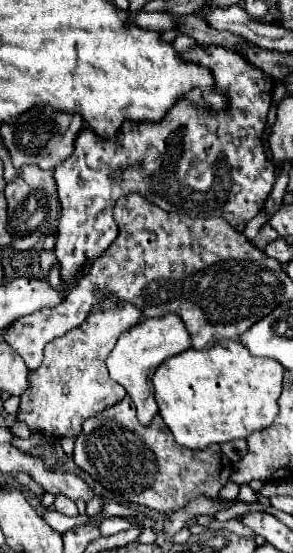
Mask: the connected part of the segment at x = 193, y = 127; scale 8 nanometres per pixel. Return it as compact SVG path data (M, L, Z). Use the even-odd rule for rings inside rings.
M197 46L197 48L193 48L193 50L181 52L181 58L185 58L185 60L189 60L189 62L197 62L197 64L201 64L201 66L207 66L207 68L213 72L213 78L215 78L217 88L221 88L221 90L225 90L225 92L229 94L229 102L231 102L229 110L227 110L227 112L211 112L211 110L207 108L207 104L203 102L201 92L199 92L199 90L191 90L191 92L189 92L181 102L177 102L175 108L171 108L169 114L167 114L161 122L157 122L157 124L151 124L151 122L147 122L147 124L129 124L129 122L125 122L125 124L123 124L123 130L119 130L117 136L115 136L113 140L103 140L103 138L95 136L93 130L87 130L87 128L79 132L79 136L77 136L77 140L75 140L75 150L73 150L73 154L71 154L67 160L63 160L61 164L55 166L55 182L57 182L59 202L61 202L61 208L63 208L63 210L61 210L61 218L59 218L59 226L57 226L55 256L57 256L57 260L59 260L59 274L61 274L61 280L63 280L63 282L69 282L69 278L73 278L73 274L77 274L77 270L81 270L81 266L85 266L89 260L93 262L95 258L99 258L99 256L109 248L109 244L117 238L117 222L113 220L113 206L115 206L115 202L117 202L121 196L125 196L125 194L129 194L129 192L139 192L139 194L143 194L145 198L151 198L151 202L155 202L159 208L171 210L171 212L177 212L177 214L185 214L185 216L189 216L189 218L213 218L213 216L221 216L221 218L225 218L225 220L233 226L233 230L237 230L237 232L243 232L245 224L247 224L249 220L253 220L253 218L261 212L263 202L267 200L267 196L269 196L269 192L271 192L271 188L273 188L273 182L275 182L275 166L267 160L267 154L265 154L265 150L263 150L263 140L261 140L263 132L267 130L267 112L269 112L269 106L271 106L273 80L271 80L267 74L263 74L259 68L251 66L243 56L239 56L237 52L227 50L227 48L215 50L215 46Z

